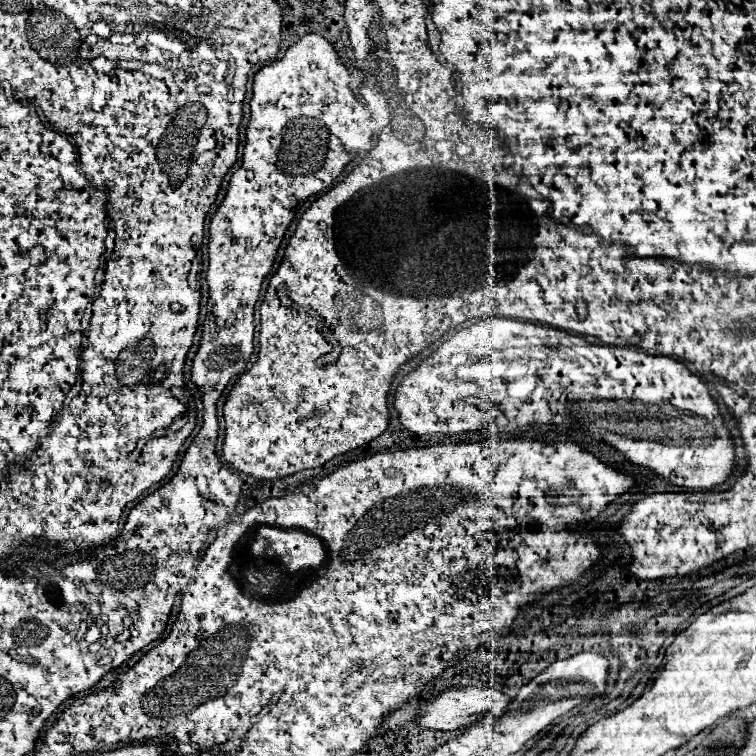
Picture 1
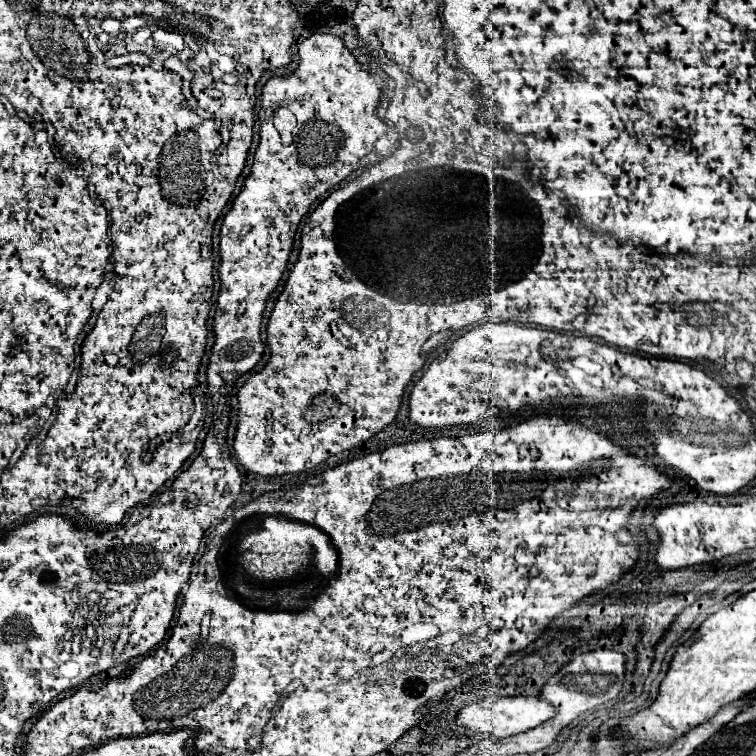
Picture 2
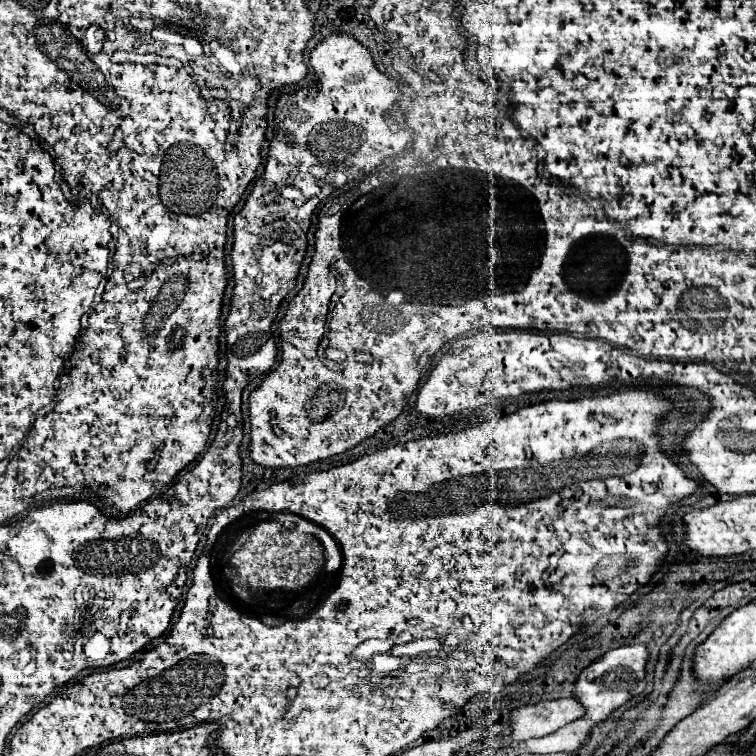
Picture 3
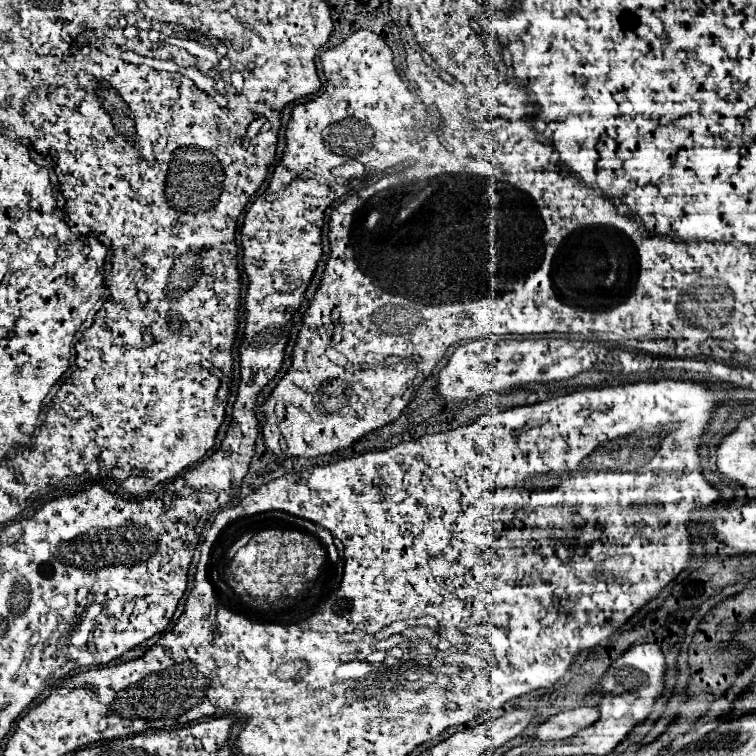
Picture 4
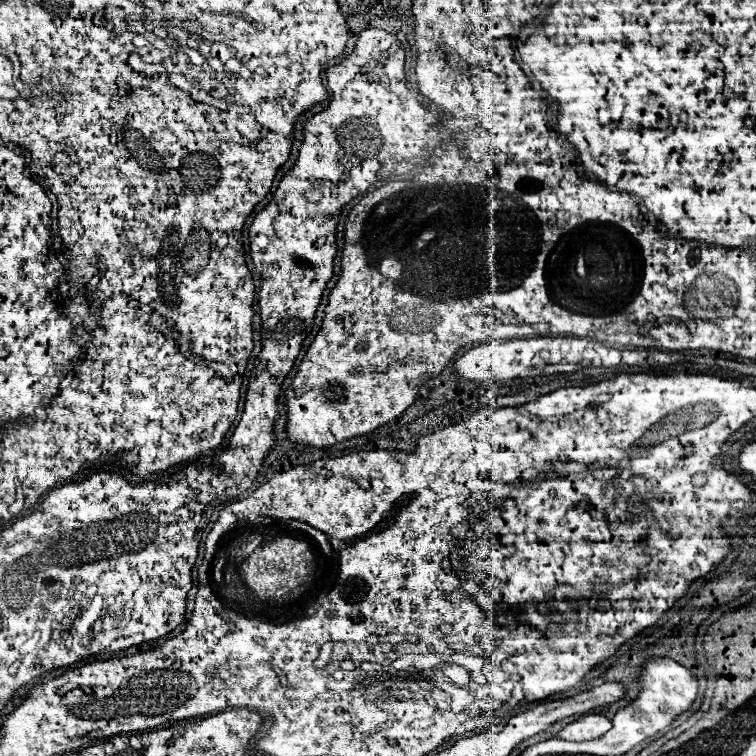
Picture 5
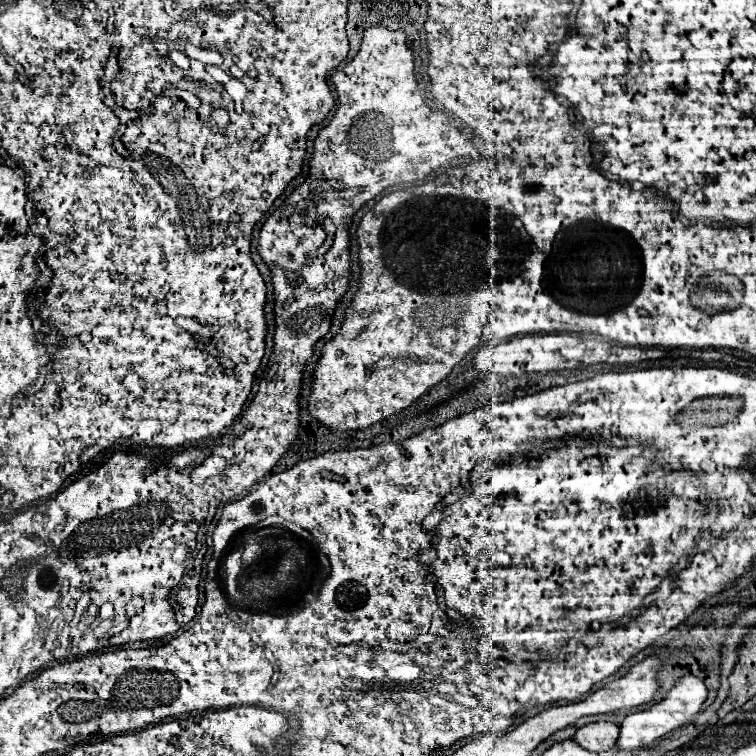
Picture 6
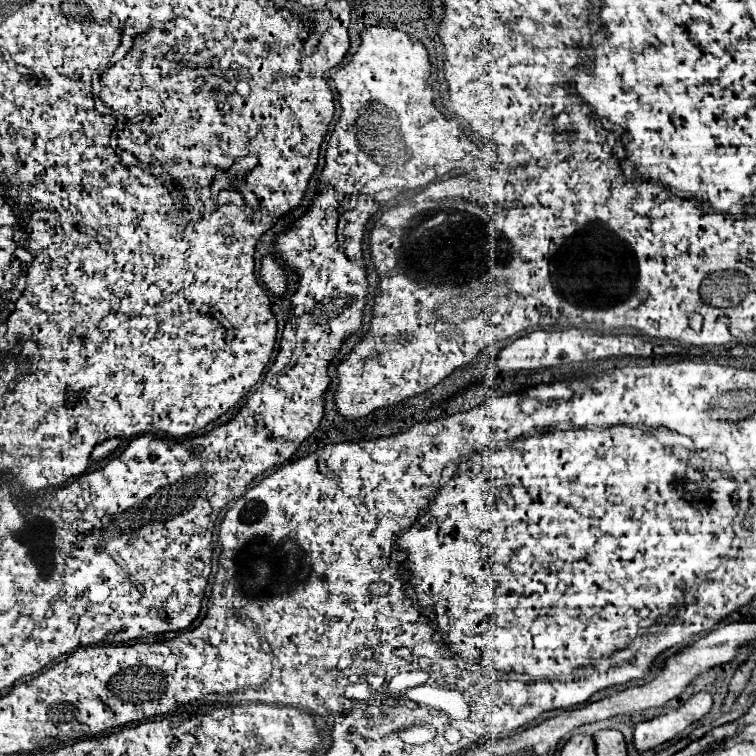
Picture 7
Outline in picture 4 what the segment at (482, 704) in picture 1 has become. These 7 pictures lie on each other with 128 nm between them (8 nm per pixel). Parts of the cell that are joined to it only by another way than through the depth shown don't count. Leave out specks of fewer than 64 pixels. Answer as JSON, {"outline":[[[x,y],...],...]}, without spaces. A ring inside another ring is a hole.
{"outline":[[[574,708],[568,712],[562,712],[558,716],[552,716],[548,722],[538,724],[536,728],[536,740],[564,740],[580,732],[582,728],[592,726],[598,720],[596,708]]]}

